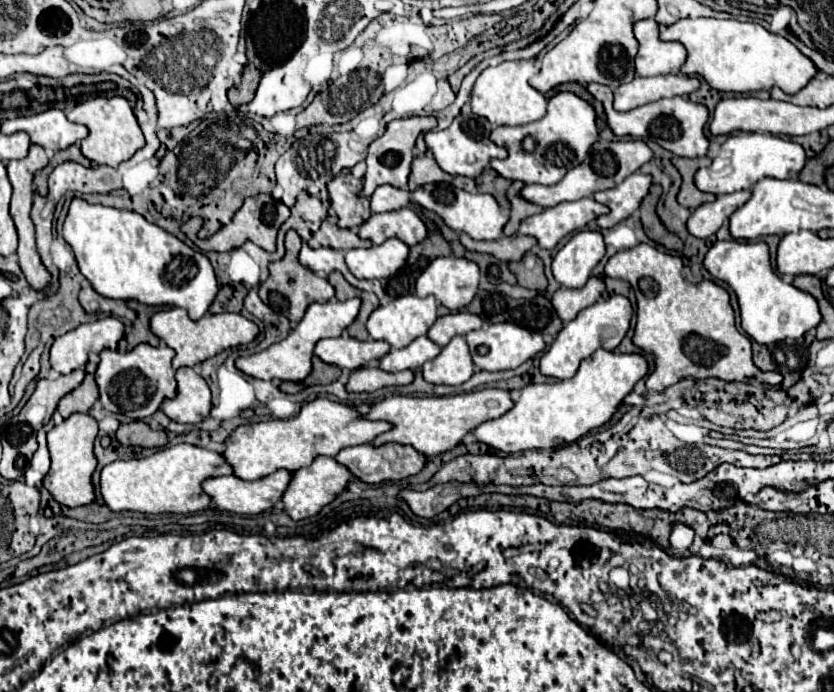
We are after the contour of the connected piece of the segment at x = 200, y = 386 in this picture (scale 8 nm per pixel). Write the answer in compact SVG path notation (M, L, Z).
M180 367L176 371L176 383L176 395L164 399L160 409L178 423L200 423L206 419L212 409L208 383L192 367Z

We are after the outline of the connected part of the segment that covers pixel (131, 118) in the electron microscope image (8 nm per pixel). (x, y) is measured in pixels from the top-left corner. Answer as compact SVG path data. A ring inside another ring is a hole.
M94 96L79 102L74 109L66 113L72 123L82 123L88 127L88 137L80 143L82 153L96 165L118 167L122 161L128 161L140 147L144 147L144 135L136 123L136 115L130 103L124 97Z

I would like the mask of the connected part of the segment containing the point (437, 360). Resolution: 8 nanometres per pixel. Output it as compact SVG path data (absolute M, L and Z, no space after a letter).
M454 337L442 353L424 363L424 379L434 385L462 385L474 373L474 363L464 337Z

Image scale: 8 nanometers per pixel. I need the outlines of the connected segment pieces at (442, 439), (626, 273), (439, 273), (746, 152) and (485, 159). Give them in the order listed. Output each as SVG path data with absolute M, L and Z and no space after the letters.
M482 389L482 391L450 395L450 397L396 395L374 403L364 417L370 421L388 421L392 425L390 431L378 435L372 441L374 447L392 441L400 445L412 445L418 453L432 457L454 449L462 441L462 437L468 435L478 423L504 415L512 405L514 401L510 399L510 393L504 389Z
M640 243L632 249L618 251L616 255L612 255L606 263L606 275L614 277L614 279L624 279L634 287L634 293L638 299L638 313L636 313L638 323L636 323L632 341L634 341L634 345L638 345L640 349L644 349L646 353L650 353L654 357L656 369L646 379L646 387L650 391L662 391L686 377L696 377L696 379L716 377L716 379L724 379L724 381L748 381L754 377L760 383L770 383L770 385L778 385L782 381L782 377L778 373L764 373L754 365L750 337L740 333L734 325L734 311L730 307L728 291L712 281L702 281L696 285L686 283L680 273L680 257L678 255L670 255L664 251L658 251L656 247L652 247L648 243Z
M458 257L434 259L416 279L416 295L434 295L452 311L466 307L478 289L480 269L474 261Z
M738 133L726 139L720 147L720 155L712 161L712 165L696 171L696 187L706 193L722 195L734 193L742 189L750 189L764 177L774 179L796 179L806 164L806 153L802 145L782 139L772 133Z
M466 103L462 107L460 115L452 121L452 125L448 129L428 131L424 135L424 141L426 141L428 149L434 153L436 163L444 171L450 171L450 175L464 175L464 177L476 179L484 171L484 167L490 163L490 159L494 159L494 157L506 159L506 155L508 155L508 151L504 147L498 147L496 143L490 141L490 131L492 131L492 125L488 123L488 119L474 115L470 111L470 105Z

